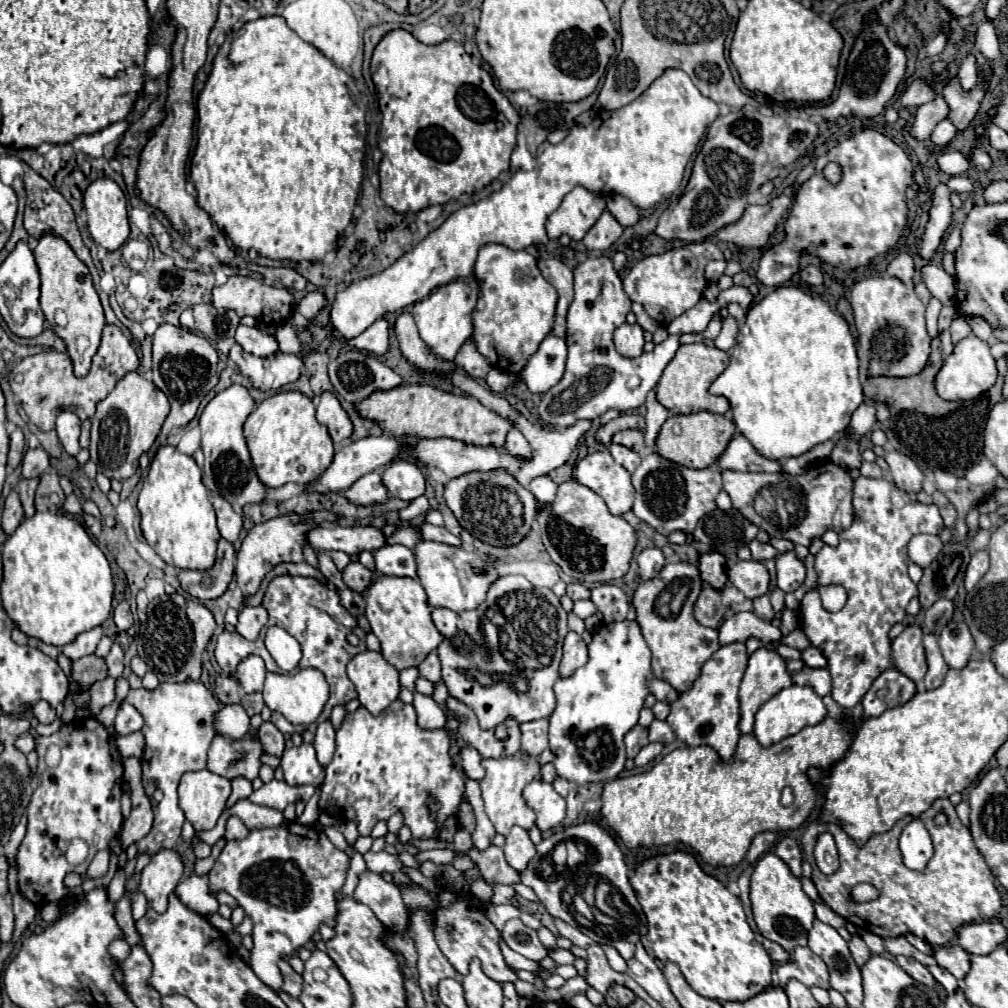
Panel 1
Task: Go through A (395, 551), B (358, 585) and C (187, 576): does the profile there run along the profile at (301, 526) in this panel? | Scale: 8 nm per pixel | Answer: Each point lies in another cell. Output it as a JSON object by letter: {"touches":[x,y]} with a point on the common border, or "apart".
{"A":"apart","B":"apart","C":{"touches":[235,564]}}

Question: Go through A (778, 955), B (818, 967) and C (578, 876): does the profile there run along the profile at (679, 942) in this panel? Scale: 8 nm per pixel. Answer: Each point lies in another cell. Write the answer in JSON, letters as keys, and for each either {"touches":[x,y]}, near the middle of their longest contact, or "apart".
{"A":{"touches":[768,954]},"B":{"touches":[773,974]},"C":{"touches":[639,905]}}

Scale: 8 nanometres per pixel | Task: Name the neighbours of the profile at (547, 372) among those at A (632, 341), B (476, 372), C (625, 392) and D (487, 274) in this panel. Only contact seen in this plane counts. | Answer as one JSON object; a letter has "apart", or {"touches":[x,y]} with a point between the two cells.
{"A":"apart","B":"apart","C":{"touches":[564,368]},"D":{"touches":[535,352]}}

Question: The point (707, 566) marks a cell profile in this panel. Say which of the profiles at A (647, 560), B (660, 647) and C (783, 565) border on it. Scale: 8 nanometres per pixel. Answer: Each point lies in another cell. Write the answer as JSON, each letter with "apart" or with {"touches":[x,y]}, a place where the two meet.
{"A":"apart","B":{"touches":[699,573]},"C":"apart"}

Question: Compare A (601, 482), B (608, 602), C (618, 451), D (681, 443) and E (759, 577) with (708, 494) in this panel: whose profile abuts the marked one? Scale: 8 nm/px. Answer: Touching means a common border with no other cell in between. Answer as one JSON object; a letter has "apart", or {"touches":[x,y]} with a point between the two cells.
{"A":{"touches":[634,491]},"B":"apart","C":{"touches":[637,466]},"D":{"touches":[680,463]},"E":"apart"}

